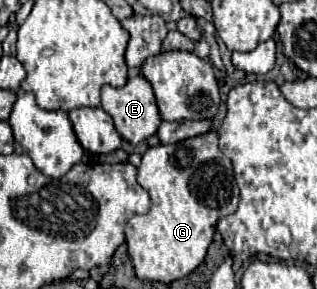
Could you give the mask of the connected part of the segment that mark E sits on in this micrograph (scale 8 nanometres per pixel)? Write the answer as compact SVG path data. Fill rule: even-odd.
M134 73L128 79L128 83L124 87L120 87L120 89L104 85L102 87L102 109L114 119L114 125L116 125L116 131L120 133L120 137L126 139L132 145L144 143L148 137L152 137L158 131L158 127L162 123L162 117L158 113L158 105L156 105L152 87L138 73Z

